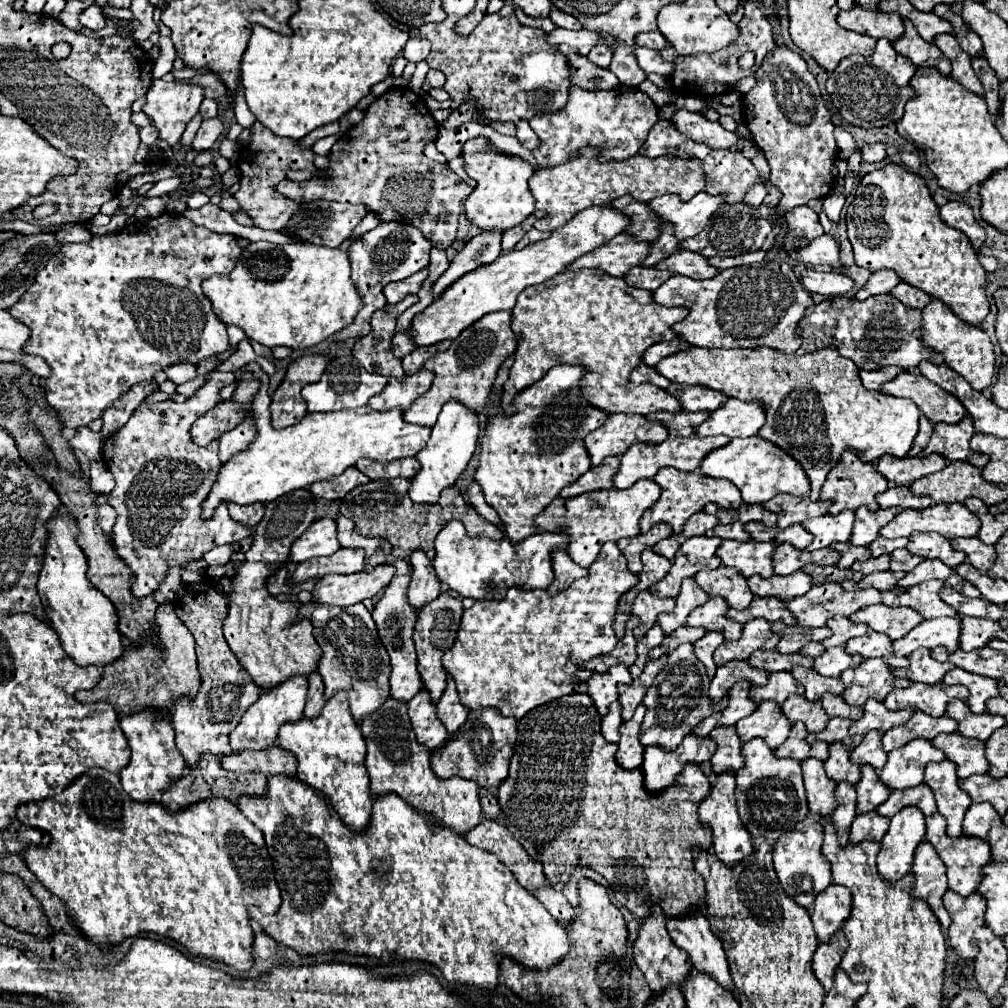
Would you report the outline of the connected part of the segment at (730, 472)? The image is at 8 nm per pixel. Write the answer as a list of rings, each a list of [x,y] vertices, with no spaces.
[[[761,435],[755,437],[745,437],[745,439],[731,439],[725,447],[719,447],[713,451],[703,463],[701,463],[701,473],[709,477],[725,477],[743,495],[745,503],[765,503],[777,493],[791,493],[791,495],[809,495],[809,479],[803,471],[803,467],[781,447],[775,443],[769,443],[767,439],[761,439]]]

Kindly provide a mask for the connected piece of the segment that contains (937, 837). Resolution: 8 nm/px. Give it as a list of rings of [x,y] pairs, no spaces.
[[[935,813],[935,815],[927,817],[925,839],[929,839],[929,843],[933,843],[939,857],[947,865],[949,889],[957,891],[959,895],[971,895],[977,889],[977,883],[981,883],[981,867],[985,867],[985,863],[991,861],[989,859],[989,843],[985,843],[983,839],[967,839],[965,835],[949,837],[947,835],[947,823],[945,823],[945,817],[941,813]]]

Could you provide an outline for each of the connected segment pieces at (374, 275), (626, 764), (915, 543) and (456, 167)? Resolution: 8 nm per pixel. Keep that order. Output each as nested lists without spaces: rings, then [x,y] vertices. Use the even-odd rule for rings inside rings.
[[[385,221],[379,223],[375,229],[367,231],[365,235],[353,239],[347,247],[347,255],[351,259],[351,267],[353,267],[353,283],[357,285],[359,293],[363,293],[365,299],[365,307],[357,313],[355,321],[345,327],[341,333],[333,335],[331,341],[337,339],[349,339],[349,337],[363,337],[371,331],[371,315],[385,307],[385,295],[383,295],[383,287],[385,287],[385,279],[389,277],[389,273],[417,273],[419,269],[429,265],[429,251],[431,251],[431,243],[429,239],[425,239],[425,235],[421,235],[421,231],[417,231],[417,227],[405,223],[405,221]]]
[[[643,703],[637,707],[633,719],[625,721],[621,725],[621,739],[619,739],[619,751],[615,755],[617,763],[623,769],[639,769],[643,763],[643,755],[645,755],[645,747],[641,747],[639,735],[641,735],[641,725],[643,725],[643,717],[645,717],[645,707]]]
[[[917,533],[909,537],[907,549],[915,555],[921,555],[925,559],[941,559],[949,567],[957,567],[965,561],[963,551],[955,551],[949,543],[949,539],[941,537],[939,533]]]
[[[457,157],[453,159],[453,161],[449,161],[447,165],[449,165],[449,169],[451,169],[451,171],[455,171],[455,173],[457,173],[457,175],[459,175],[459,177],[461,177],[461,179],[467,183],[467,185],[471,185],[472,188],[475,188],[477,183],[476,181],[473,181],[473,179],[471,179],[467,173],[465,173],[465,163],[461,157]]]

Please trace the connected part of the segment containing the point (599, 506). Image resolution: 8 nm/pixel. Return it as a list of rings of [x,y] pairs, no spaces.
[[[641,479],[637,481],[633,487],[629,489],[601,489],[601,491],[589,491],[571,499],[563,499],[557,497],[553,499],[553,503],[535,517],[535,527],[541,531],[565,531],[569,533],[569,555],[573,557],[573,561],[581,567],[589,567],[595,557],[599,555],[599,549],[605,541],[619,541],[621,537],[635,537],[639,533],[639,519],[641,515],[659,499],[661,495],[661,487],[657,487],[657,483],[653,483],[653,479]]]

